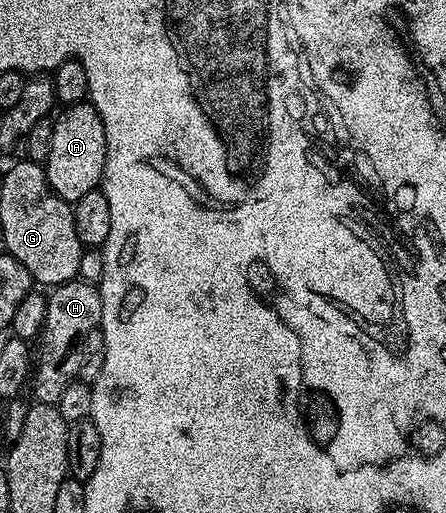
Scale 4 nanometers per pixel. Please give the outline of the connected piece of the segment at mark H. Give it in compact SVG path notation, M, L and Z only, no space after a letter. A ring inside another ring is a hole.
M74 279L56 286L47 296L47 319L41 328L39 344L41 353L36 354L35 368L31 374L31 393L34 402L55 405L63 399L63 391L78 380L81 372L81 341L87 331L98 328L103 315L101 290L89 281Z

